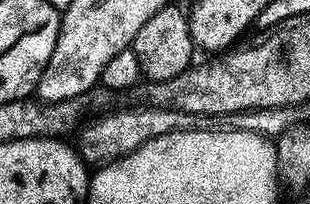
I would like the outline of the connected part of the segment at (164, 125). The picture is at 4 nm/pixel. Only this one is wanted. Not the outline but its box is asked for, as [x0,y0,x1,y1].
[78,106,290,169]

